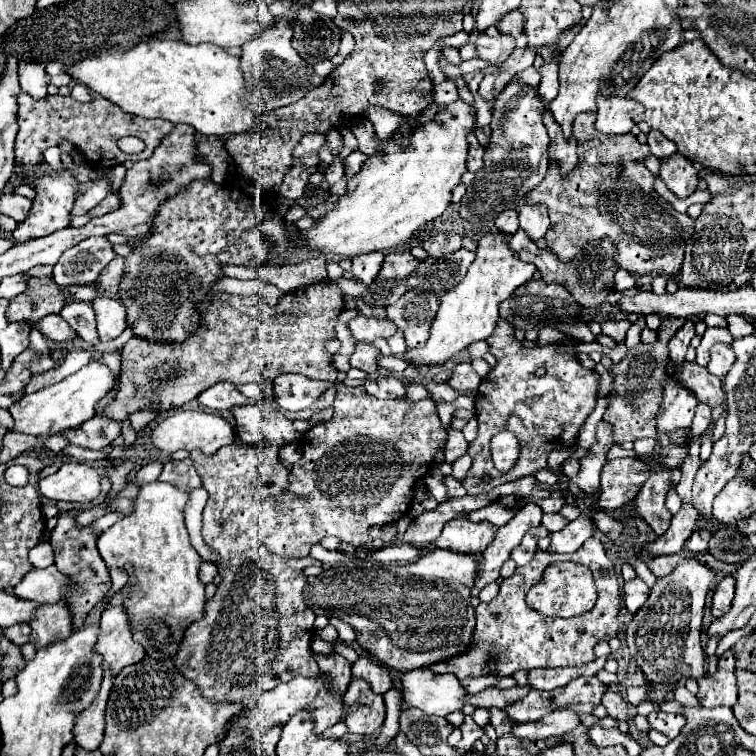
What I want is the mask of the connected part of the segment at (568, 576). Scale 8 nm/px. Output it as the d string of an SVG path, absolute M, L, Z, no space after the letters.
M558 561L558 563L552 563L544 571L542 581L536 583L528 591L526 603L528 603L528 607L532 607L538 613L544 613L548 617L564 617L566 619L566 617L582 615L582 613L590 611L594 607L594 603L596 603L596 587L594 587L592 573L582 563L574 563L574 561Z

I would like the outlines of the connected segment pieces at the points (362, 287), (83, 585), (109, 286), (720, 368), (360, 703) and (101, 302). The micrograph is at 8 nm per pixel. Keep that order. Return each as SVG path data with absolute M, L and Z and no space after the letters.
M340 277L340 279L334 279L334 283L342 289L344 296L358 298L365 295L368 291L368 287L360 280L356 279L346 279L346 277Z
M60 513L58 523L56 523L54 531L50 533L50 545L52 545L54 555L56 555L58 571L70 575L72 581L80 585L78 591L72 591L72 595L66 597L66 603L72 607L74 629L78 629L82 625L84 617L88 615L88 611L98 601L102 601L102 597L110 589L108 567L106 567L106 563L102 561L102 557L100 557L100 553L96 549L96 535L92 533L92 527L76 527L76 521L74 521L72 513Z
M116 257L110 267L100 275L98 285L108 291L110 295L118 295L120 291L120 279L124 277L124 267L126 267L126 259L124 257Z
M714 343L712 349L710 349L708 371L718 375L718 377L724 377L730 371L734 361L736 361L736 357L732 355L732 345L730 343Z
M368 693L360 697L354 703L354 709L346 719L342 719L348 725L350 733L360 733L360 735L372 735L372 731L378 731L384 723L386 715L386 705L382 695Z
M98 297L92 301L98 323L98 337L108 343L126 329L126 307L114 297Z

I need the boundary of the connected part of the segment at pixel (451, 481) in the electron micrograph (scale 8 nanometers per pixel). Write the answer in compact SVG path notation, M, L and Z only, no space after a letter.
M446 475L442 481L444 481L444 485L446 485L450 497L460 497L460 495L464 495L464 487L462 487L462 483L460 483L458 479L454 479L452 475Z

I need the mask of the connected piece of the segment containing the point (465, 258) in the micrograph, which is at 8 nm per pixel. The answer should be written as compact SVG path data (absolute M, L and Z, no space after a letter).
M464 247L446 255L444 259L426 257L420 261L420 271L408 279L408 291L434 291L434 295L440 299L456 283L460 283L460 279L464 279L472 261L474 253Z

